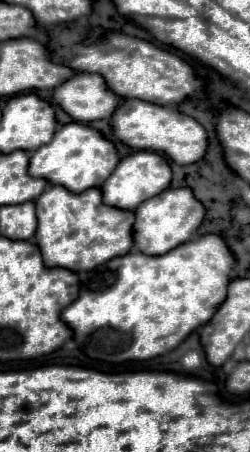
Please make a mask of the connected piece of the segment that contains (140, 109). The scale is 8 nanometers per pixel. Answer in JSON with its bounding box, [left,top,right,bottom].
[110,98,206,164]

